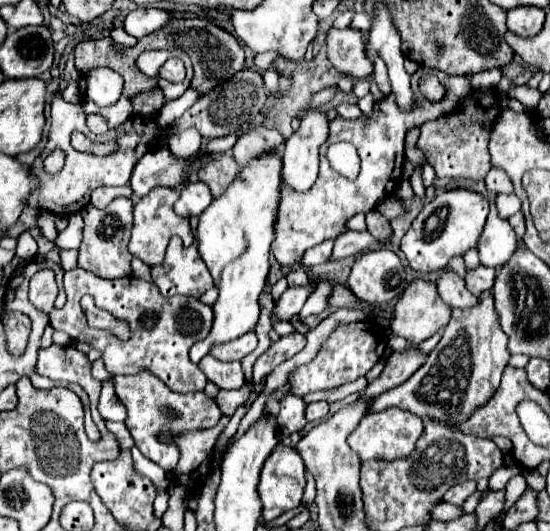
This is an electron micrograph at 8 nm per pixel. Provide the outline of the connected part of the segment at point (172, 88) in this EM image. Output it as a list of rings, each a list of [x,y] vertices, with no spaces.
[[[186,65],[186,79],[182,83],[170,83],[166,79],[160,79],[158,85],[164,91],[164,99],[172,101],[172,99],[178,99],[190,87],[190,81],[192,81],[192,65]]]

